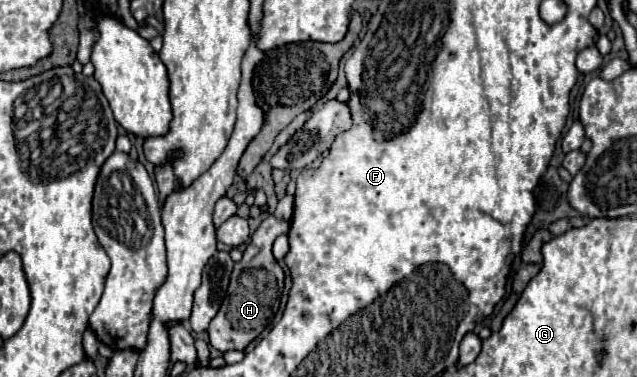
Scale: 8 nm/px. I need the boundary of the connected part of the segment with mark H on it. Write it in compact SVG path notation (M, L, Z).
M268 216L258 226L258 230L252 234L242 260L234 264L234 272L232 272L230 286L228 286L228 296L224 298L218 314L214 316L208 328L210 344L222 354L230 350L244 350L252 340L260 336L260 332L274 318L280 306L282 290L284 290L284 272L272 256L272 244L276 236L284 232L288 232L288 222L280 222L278 218Z

